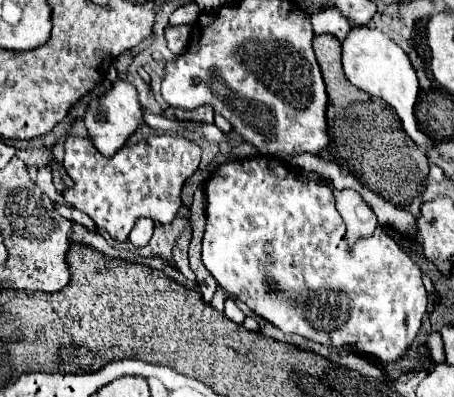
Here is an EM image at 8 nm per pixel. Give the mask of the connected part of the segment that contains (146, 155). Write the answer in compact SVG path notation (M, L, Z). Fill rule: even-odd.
M69 136L65 140L65 160L63 166L71 180L75 182L73 188L63 190L63 198L69 206L83 210L99 228L107 230L115 242L127 242L129 232L137 218L145 216L157 224L169 224L177 210L181 208L181 188L187 178L195 174L201 162L201 148L185 136L147 136L145 140L137 142L135 146L123 146L113 158L105 158L89 138Z

